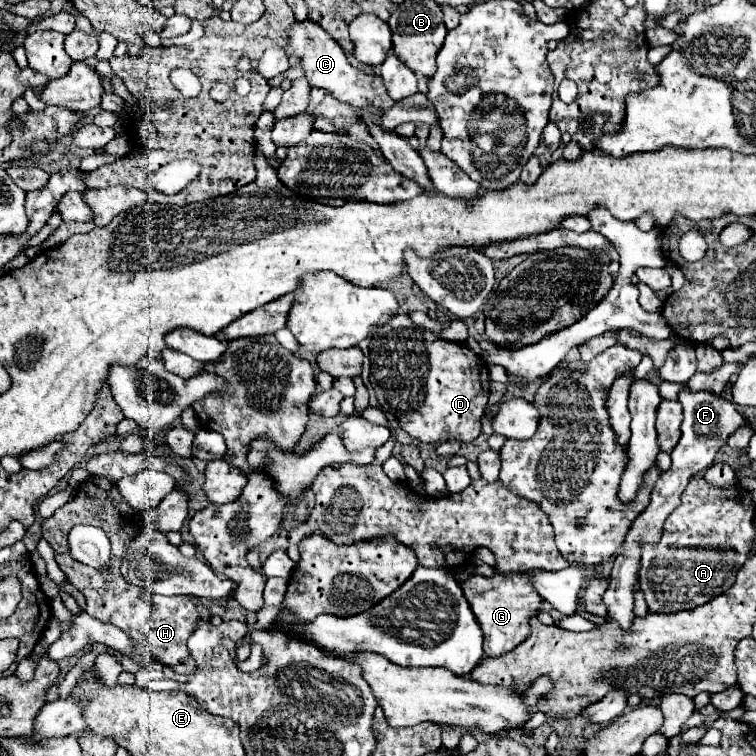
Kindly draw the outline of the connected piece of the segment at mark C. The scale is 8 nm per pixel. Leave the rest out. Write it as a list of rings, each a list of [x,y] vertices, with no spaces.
[[[312,19],[294,21],[290,25],[284,47],[292,49],[294,57],[300,59],[300,65],[304,69],[304,75],[306,75],[310,87],[322,87],[328,93],[332,93],[336,99],[350,103],[354,107],[364,107],[366,103],[370,103],[374,107],[386,109],[386,107],[394,105],[394,101],[388,97],[388,93],[382,85],[382,79],[378,75],[370,75],[370,73],[364,73],[364,71],[352,67],[346,53],[342,51],[342,47]]]

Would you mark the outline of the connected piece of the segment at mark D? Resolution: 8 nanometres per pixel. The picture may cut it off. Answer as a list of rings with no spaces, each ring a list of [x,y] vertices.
[[[394,315],[372,335],[370,363],[370,383],[376,391],[378,405],[384,413],[394,415],[400,421],[402,429],[418,441],[440,443],[456,439],[460,443],[470,443],[480,435],[480,417],[488,403],[490,379],[486,363],[466,343],[444,341],[428,329],[416,325],[408,315]]]

